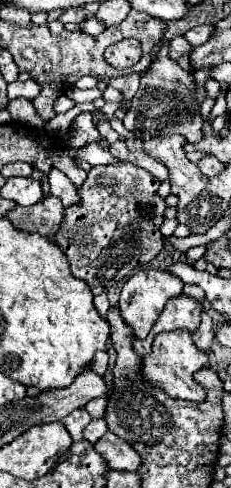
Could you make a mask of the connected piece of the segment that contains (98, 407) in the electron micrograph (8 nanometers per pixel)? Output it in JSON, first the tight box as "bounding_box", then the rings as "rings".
{"bounding_box":[85,396,107,418],"rings":[[[101,396],[101,398],[97,398],[97,400],[91,400],[85,408],[89,410],[89,414],[91,414],[93,418],[101,418],[103,412],[105,412],[105,406],[107,406],[107,398]]]}

